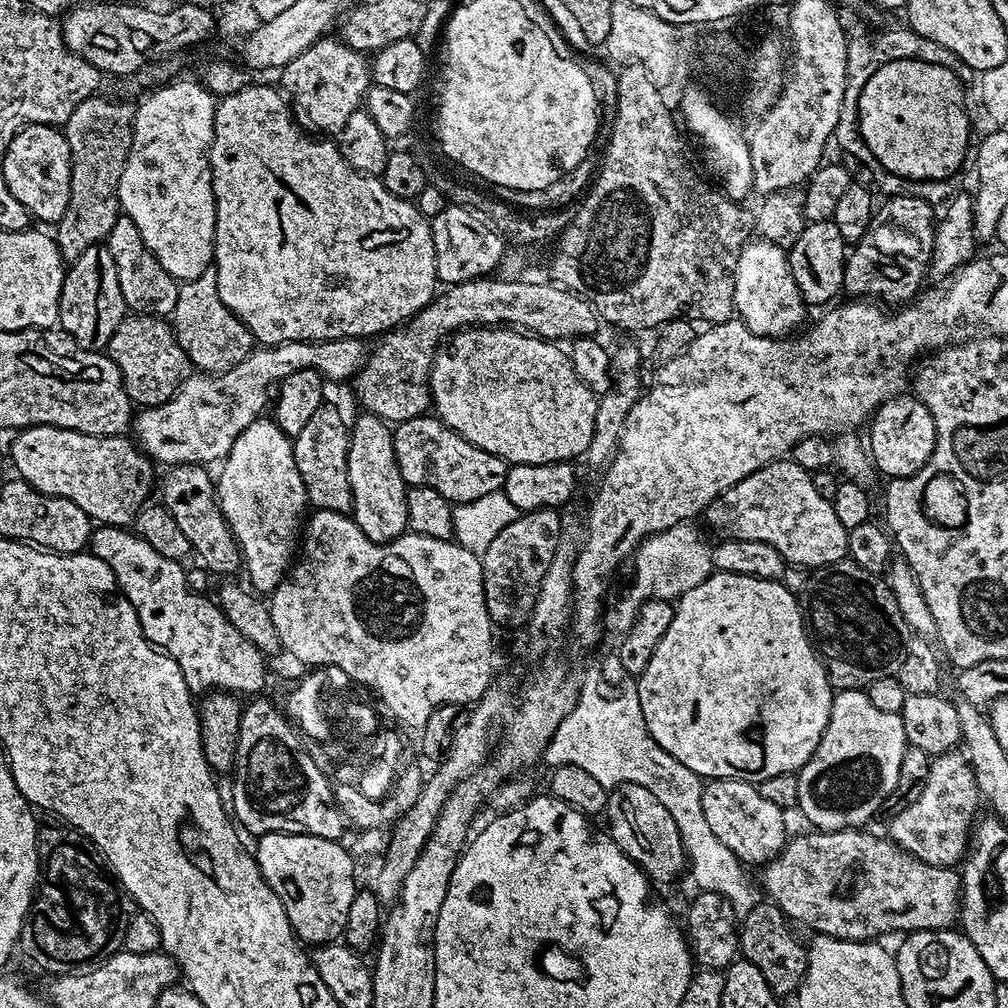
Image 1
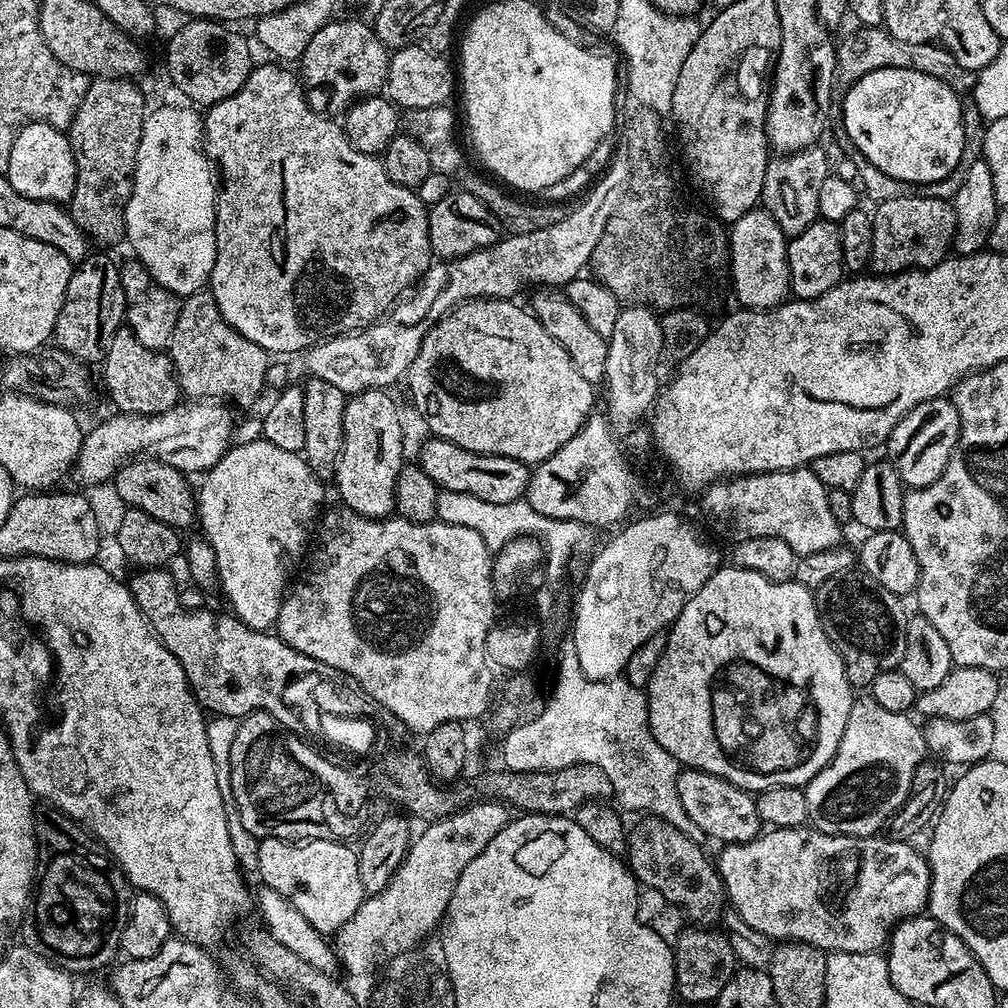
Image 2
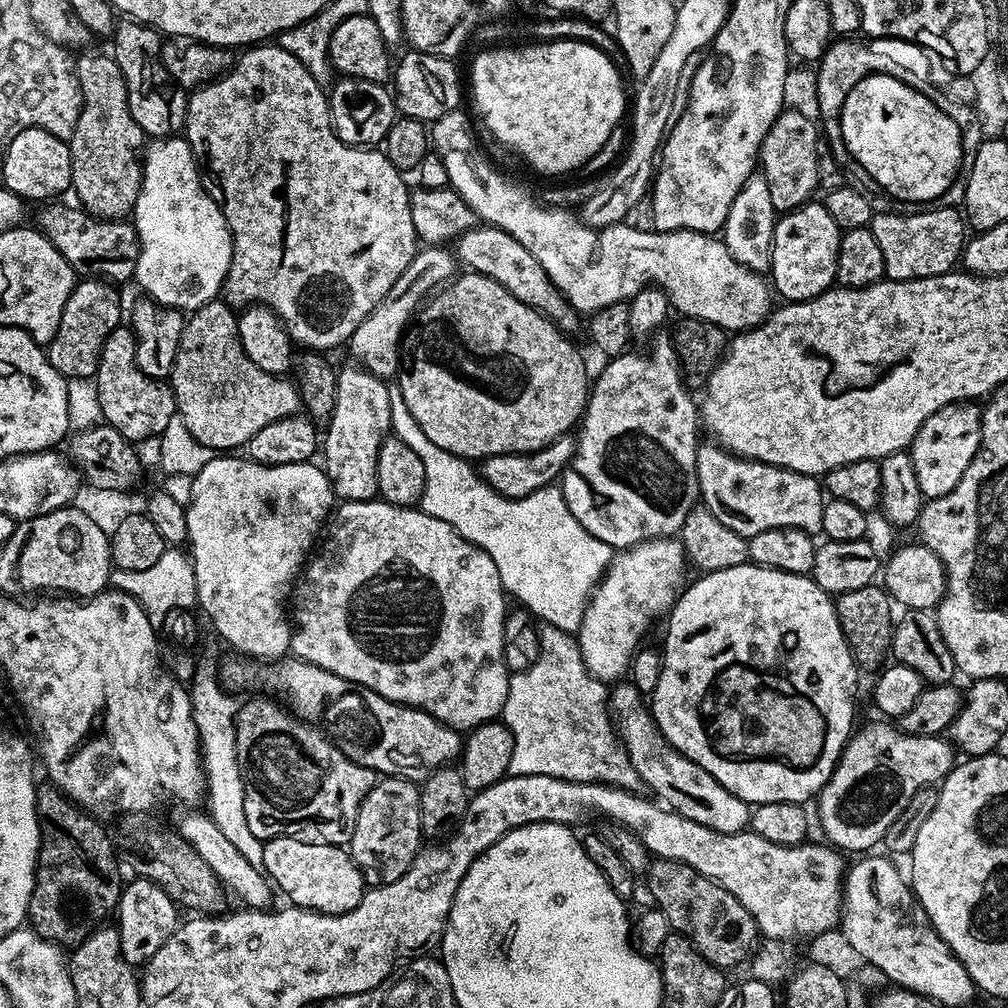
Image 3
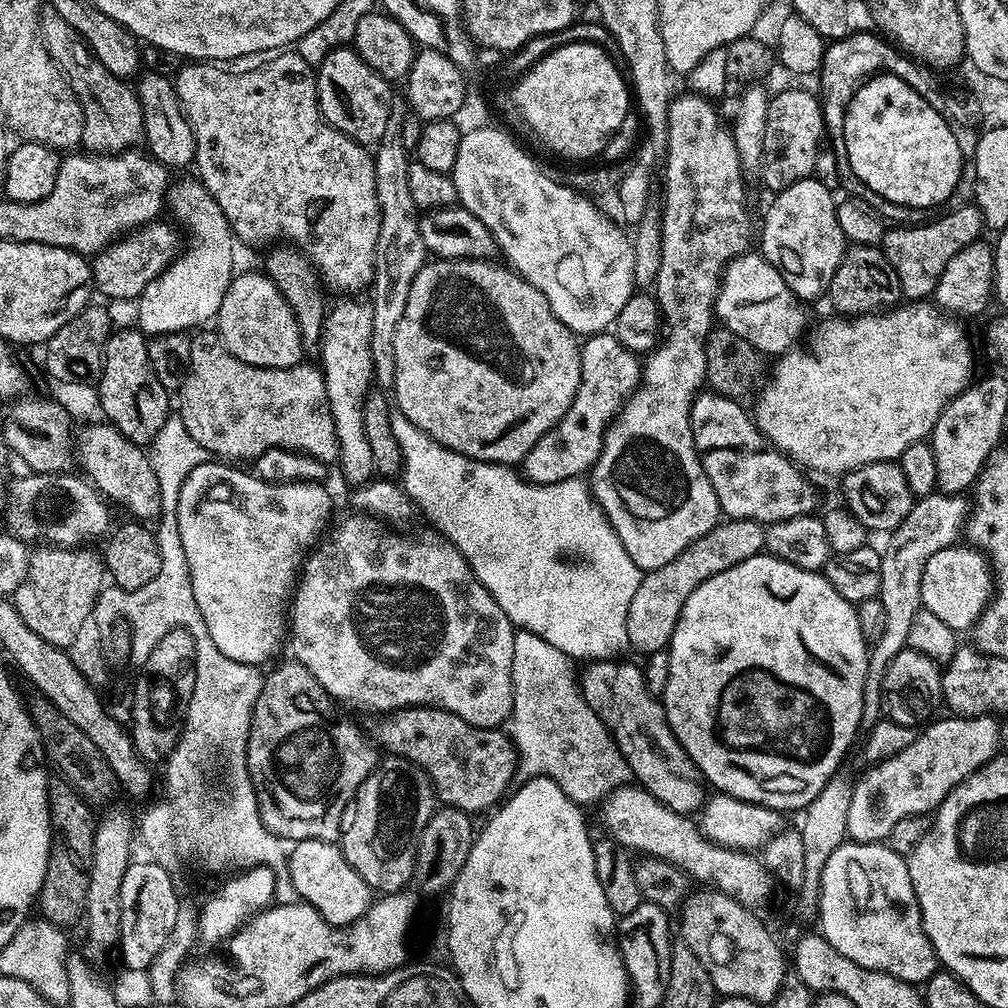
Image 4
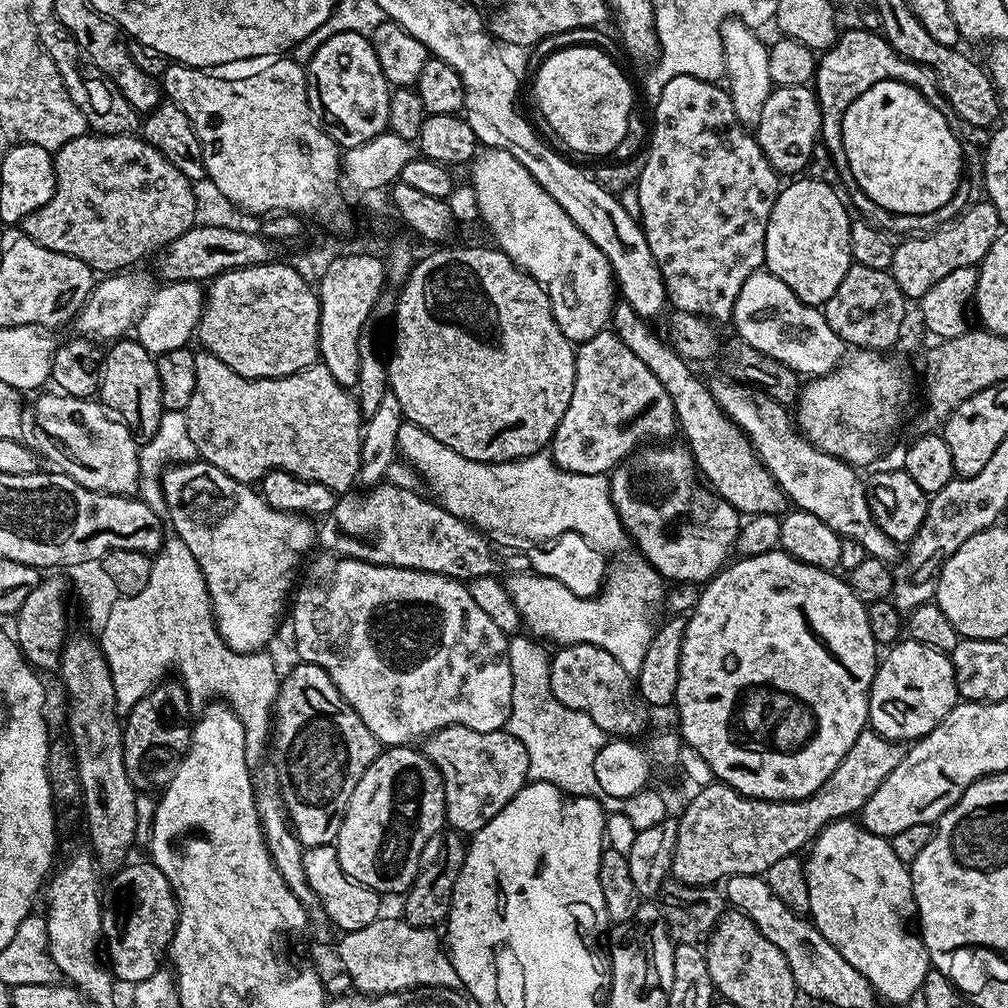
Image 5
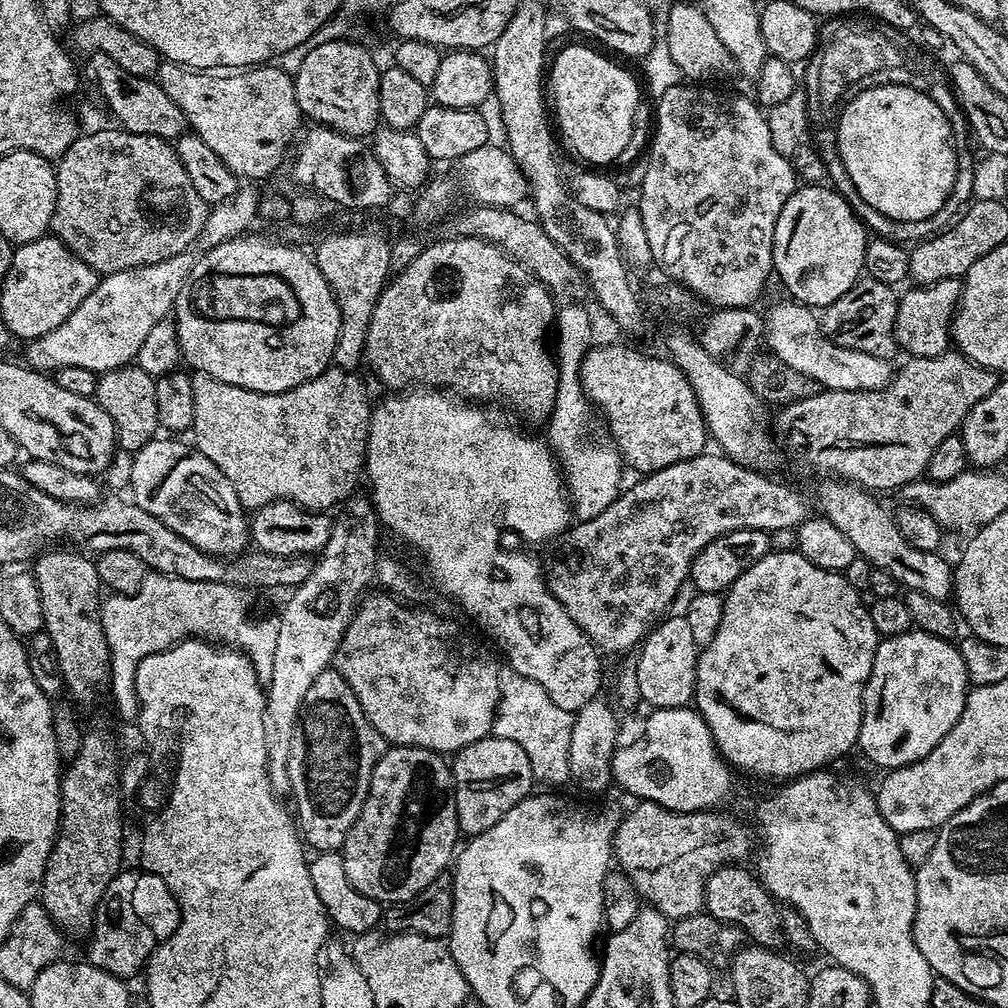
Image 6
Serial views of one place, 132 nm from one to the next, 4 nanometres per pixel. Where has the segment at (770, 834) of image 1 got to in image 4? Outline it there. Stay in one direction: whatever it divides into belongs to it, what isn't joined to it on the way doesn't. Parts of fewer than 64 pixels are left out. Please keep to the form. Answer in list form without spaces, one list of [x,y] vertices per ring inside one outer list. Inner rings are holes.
[[[623,659],[597,660],[589,663],[588,668],[582,672],[582,691],[590,710],[598,714],[598,718],[608,727],[612,740],[618,746],[618,750],[626,758],[630,766],[635,783],[645,788],[658,802],[662,802],[670,810],[685,814],[696,814],[703,809],[706,803],[705,781],[700,775],[696,763],[688,757],[686,750],[678,742],[678,738],[672,732],[668,719],[664,716],[664,705],[657,697],[646,690],[644,673],[641,665],[623,664]]]

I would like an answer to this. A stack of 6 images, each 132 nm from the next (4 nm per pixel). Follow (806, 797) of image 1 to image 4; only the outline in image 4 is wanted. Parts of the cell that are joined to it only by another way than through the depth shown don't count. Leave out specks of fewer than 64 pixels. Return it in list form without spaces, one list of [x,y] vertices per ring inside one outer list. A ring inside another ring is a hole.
[[[974,716],[971,718],[948,718],[937,724],[929,723],[906,750],[894,754],[868,766],[865,772],[859,773],[854,786],[854,798],[850,798],[850,814],[846,814],[848,840],[858,844],[875,844],[887,841],[890,830],[902,822],[902,818],[931,813],[939,808],[940,803],[950,795],[967,776],[974,774],[993,756],[997,755],[1000,744],[1000,728],[991,716]]]

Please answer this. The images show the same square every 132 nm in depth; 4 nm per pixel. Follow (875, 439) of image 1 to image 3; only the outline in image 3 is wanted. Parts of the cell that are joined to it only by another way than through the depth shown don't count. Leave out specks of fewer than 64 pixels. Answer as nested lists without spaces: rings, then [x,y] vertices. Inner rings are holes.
[[[976,402],[947,404],[922,422],[918,434],[912,439],[910,455],[925,501],[950,494],[950,490],[958,486],[962,474],[966,474],[966,466],[970,466],[982,438],[981,411],[981,405]]]

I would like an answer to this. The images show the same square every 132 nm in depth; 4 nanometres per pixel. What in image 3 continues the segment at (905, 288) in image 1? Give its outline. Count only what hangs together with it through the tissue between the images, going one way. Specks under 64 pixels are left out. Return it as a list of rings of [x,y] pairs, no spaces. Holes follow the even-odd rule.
[[[957,207],[931,208],[934,209],[904,210],[908,212],[893,210],[873,215],[870,227],[874,238],[878,238],[878,246],[882,246],[882,262],[887,279],[921,280],[941,276],[959,263],[966,243],[966,222],[963,213]]]

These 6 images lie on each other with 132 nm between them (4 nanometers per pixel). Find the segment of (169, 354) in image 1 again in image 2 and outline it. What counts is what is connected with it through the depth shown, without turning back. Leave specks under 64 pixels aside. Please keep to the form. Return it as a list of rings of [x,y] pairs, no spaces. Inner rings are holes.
[[[121,326],[114,334],[114,338],[110,338],[102,367],[108,396],[117,404],[115,407],[119,411],[133,412],[139,416],[153,416],[181,403],[182,393],[176,380],[171,356],[163,351],[155,352],[142,346],[142,342],[134,338],[134,334],[127,326]]]

